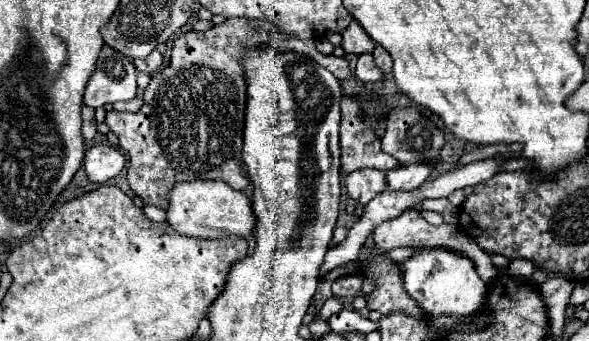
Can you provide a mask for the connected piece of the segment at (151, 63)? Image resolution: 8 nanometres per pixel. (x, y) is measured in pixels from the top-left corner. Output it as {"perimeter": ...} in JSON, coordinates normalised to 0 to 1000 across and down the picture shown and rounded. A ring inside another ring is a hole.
{"perimeter":[[[260,147],[250,170],[243,170],[243,176],[226,176],[226,188],[229,188],[229,199],[236,205],[236,211],[263,211],[270,194],[273,194],[273,182],[277,182],[277,164],[270,158],[270,147]]]}

